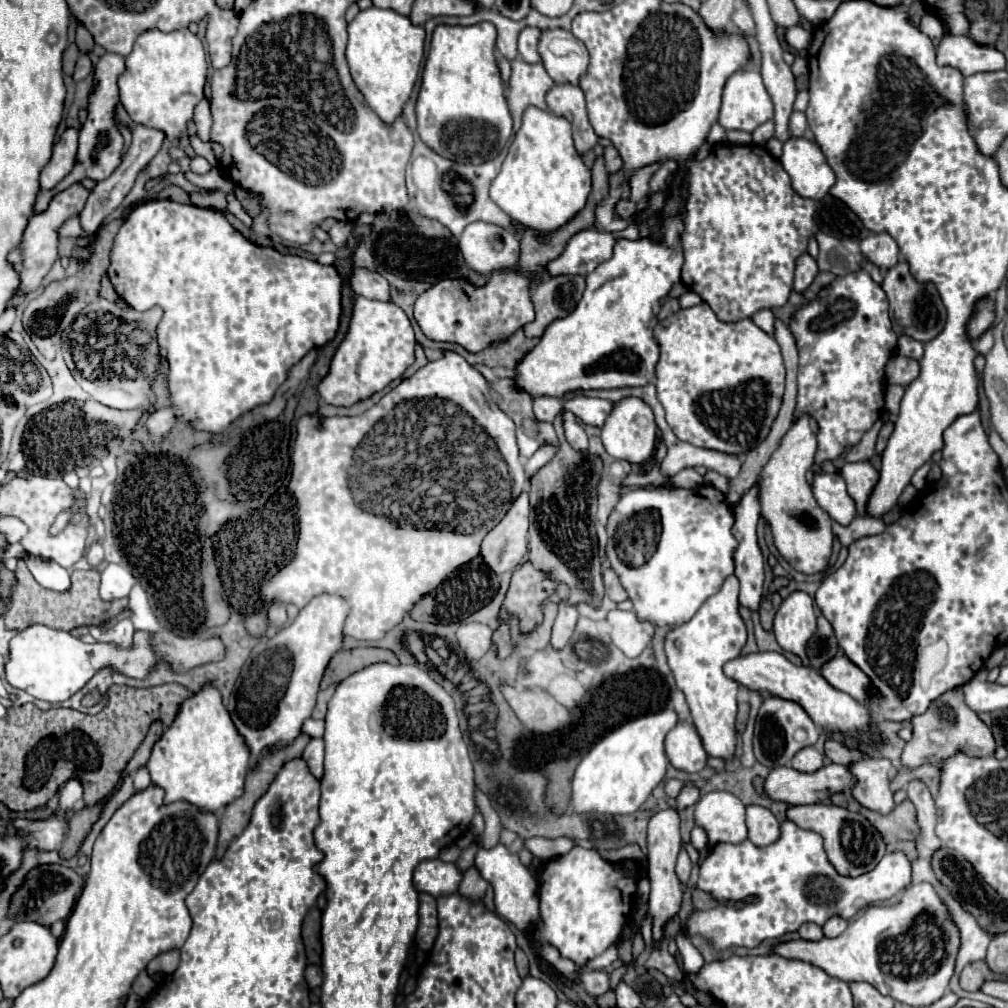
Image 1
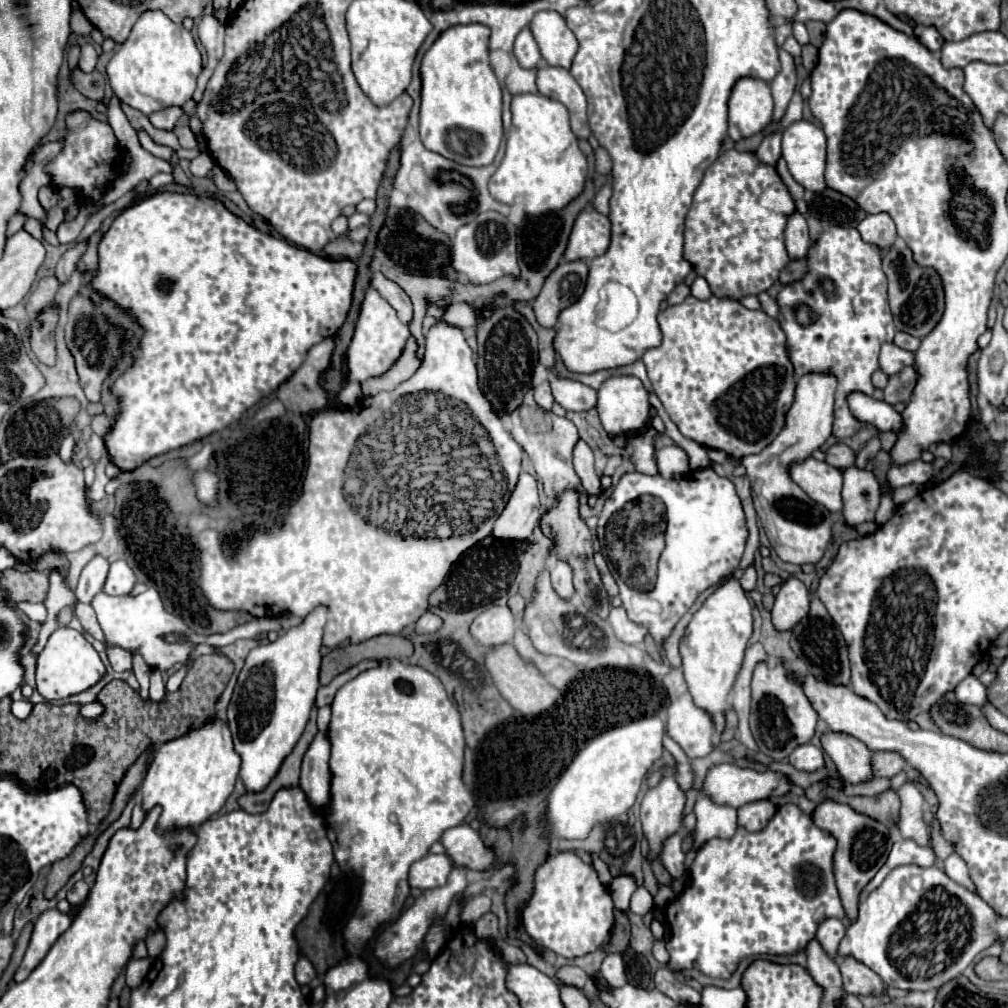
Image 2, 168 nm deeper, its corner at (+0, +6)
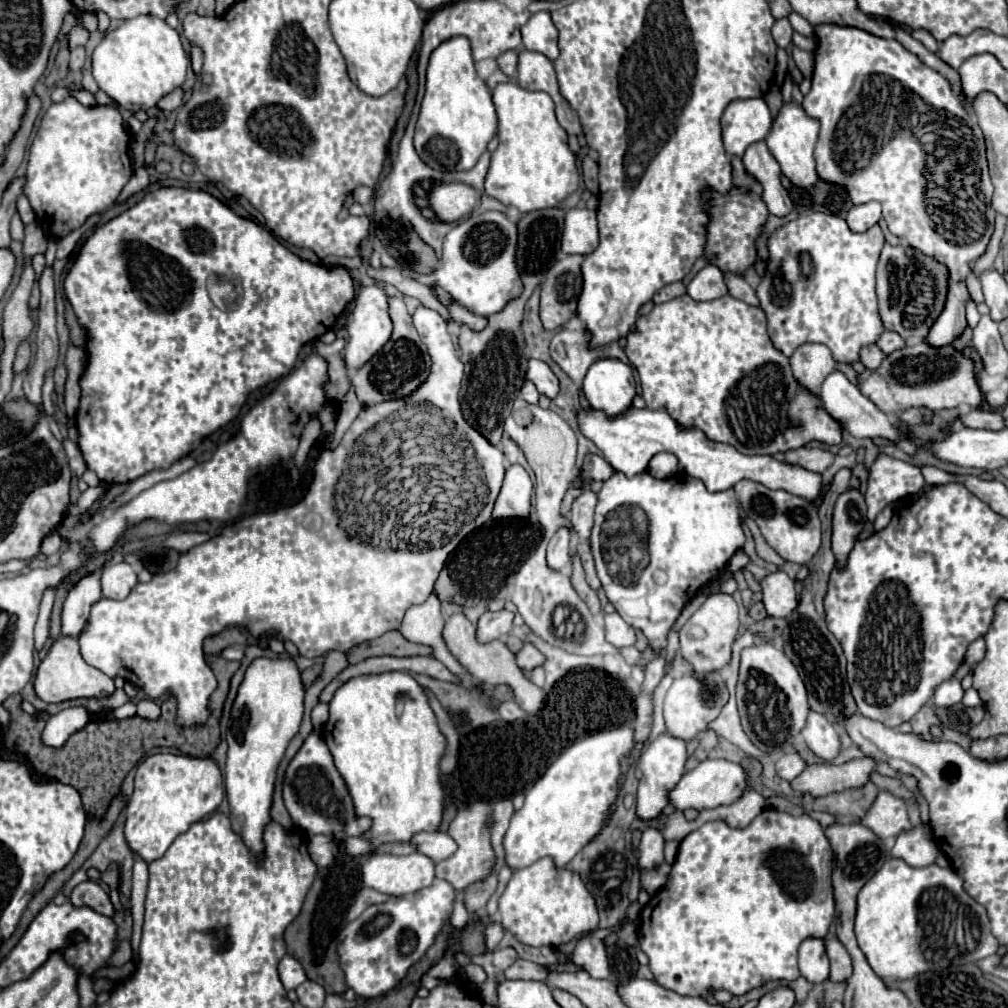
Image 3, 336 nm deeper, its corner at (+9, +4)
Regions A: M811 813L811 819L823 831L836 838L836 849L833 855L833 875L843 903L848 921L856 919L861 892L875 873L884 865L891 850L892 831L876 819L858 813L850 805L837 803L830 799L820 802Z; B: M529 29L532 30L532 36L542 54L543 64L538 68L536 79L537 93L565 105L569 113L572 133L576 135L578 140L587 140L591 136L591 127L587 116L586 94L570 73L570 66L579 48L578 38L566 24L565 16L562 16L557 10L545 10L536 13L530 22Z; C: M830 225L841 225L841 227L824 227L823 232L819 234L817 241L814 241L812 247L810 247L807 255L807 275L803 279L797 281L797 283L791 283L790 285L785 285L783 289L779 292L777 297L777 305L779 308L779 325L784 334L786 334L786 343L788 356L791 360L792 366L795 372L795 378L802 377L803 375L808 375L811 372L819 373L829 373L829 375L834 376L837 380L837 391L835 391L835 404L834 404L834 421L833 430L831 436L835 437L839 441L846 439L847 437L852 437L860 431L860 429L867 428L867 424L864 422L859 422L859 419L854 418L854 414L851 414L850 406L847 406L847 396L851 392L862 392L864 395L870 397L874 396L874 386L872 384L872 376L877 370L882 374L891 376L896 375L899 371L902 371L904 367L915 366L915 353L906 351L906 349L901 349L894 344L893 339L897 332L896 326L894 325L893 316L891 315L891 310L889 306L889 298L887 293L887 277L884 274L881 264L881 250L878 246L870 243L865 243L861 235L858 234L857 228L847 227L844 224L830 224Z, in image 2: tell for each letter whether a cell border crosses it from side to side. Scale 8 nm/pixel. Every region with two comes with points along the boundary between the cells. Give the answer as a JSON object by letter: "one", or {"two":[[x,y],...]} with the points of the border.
{"A":"one","B":{"two":[[542,64],[562,66],[569,70]]},"C":{"two":[[892,342],[886,341],[879,348],[879,370]]}}

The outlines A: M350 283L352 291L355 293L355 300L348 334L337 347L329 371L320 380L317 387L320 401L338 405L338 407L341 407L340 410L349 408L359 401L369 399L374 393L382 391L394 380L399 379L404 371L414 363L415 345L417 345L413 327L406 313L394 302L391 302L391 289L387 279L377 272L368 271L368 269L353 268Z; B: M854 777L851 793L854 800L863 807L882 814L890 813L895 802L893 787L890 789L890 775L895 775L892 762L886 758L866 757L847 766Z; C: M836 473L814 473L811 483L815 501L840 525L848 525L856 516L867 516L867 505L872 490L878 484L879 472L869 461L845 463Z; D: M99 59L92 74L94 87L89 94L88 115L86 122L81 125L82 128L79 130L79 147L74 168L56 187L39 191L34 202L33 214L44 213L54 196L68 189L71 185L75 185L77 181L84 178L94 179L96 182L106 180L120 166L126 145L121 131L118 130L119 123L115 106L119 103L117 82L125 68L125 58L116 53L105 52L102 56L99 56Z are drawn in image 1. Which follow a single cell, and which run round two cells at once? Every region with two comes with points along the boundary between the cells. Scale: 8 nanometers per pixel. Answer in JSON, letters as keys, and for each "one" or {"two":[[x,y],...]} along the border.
{"A":{"two":[[355,296],[361,295],[375,300],[390,302]]},"B":"one","C":{"two":[[839,472],[845,483],[846,492],[853,500],[855,511],[858,515]]},"D":"one"}

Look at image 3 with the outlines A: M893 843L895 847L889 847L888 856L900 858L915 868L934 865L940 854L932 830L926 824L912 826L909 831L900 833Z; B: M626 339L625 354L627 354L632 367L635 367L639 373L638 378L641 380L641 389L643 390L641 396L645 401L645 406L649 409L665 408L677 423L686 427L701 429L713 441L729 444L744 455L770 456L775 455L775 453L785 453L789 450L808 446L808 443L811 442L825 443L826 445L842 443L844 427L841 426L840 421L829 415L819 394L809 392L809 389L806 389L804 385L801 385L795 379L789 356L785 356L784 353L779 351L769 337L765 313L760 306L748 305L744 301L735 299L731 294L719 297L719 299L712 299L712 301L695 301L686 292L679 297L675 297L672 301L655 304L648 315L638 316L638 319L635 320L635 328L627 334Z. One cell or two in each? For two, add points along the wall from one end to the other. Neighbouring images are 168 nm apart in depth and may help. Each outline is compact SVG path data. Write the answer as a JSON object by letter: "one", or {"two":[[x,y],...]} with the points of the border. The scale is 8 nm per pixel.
{"A":"one","B":"one"}

